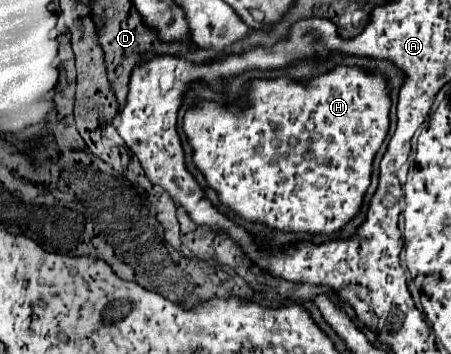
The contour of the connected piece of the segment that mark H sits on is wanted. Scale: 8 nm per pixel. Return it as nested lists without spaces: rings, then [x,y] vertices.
[[[336,67],[332,73],[320,75],[316,79],[312,79],[310,83],[302,85],[302,83],[292,83],[286,77],[280,79],[258,79],[250,83],[248,89],[248,99],[250,103],[246,103],[244,99],[240,99],[236,103],[236,107],[232,109],[222,109],[216,103],[208,103],[202,101],[198,103],[194,109],[190,109],[184,117],[184,131],[190,139],[190,145],[194,149],[194,163],[198,165],[198,169],[202,173],[206,173],[206,179],[210,183],[210,187],[220,195],[220,201],[234,209],[240,217],[248,219],[248,221],[256,221],[256,223],[266,223],[274,229],[282,229],[282,231],[294,231],[294,233],[334,233],[340,227],[344,227],[358,211],[362,205],[362,197],[370,185],[370,175],[372,175],[372,161],[376,151],[380,149],[386,133],[388,133],[388,111],[390,111],[390,97],[388,97],[388,89],[386,89],[386,81],[380,75],[368,75],[362,73],[362,69],[358,67]]]

